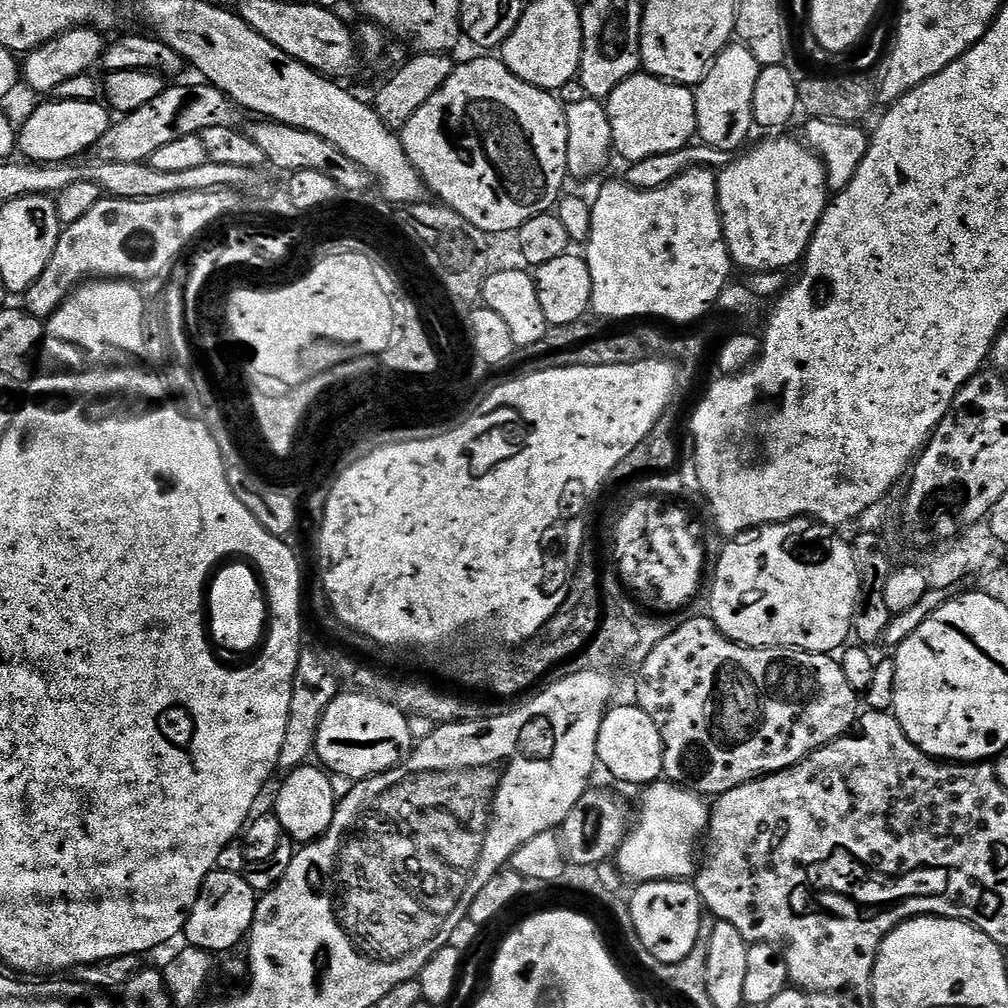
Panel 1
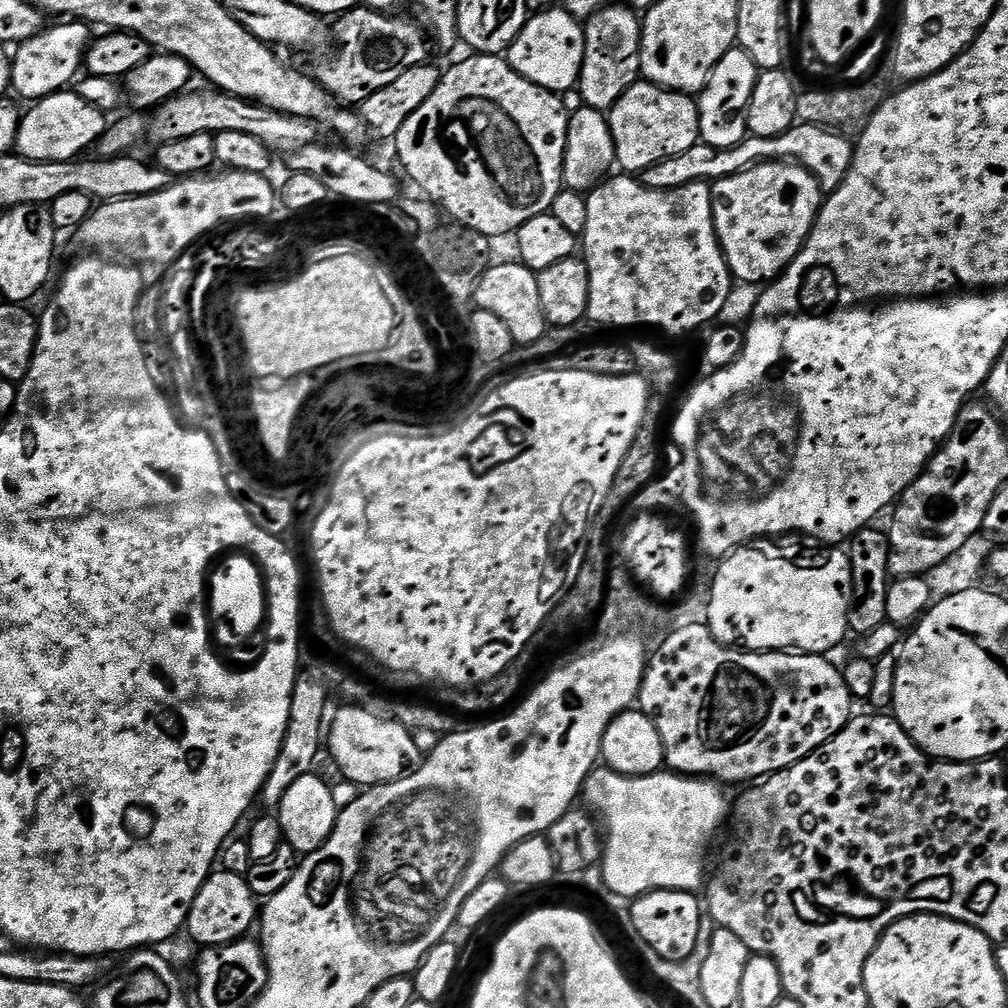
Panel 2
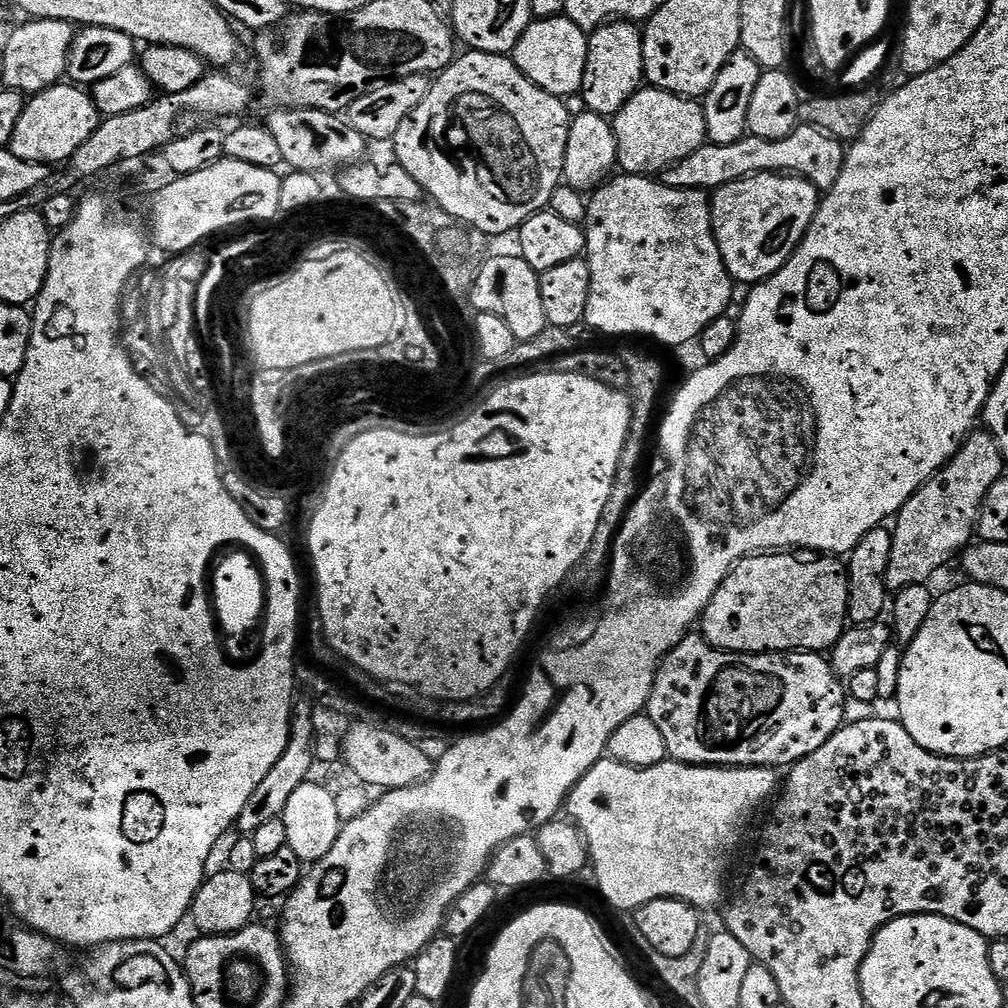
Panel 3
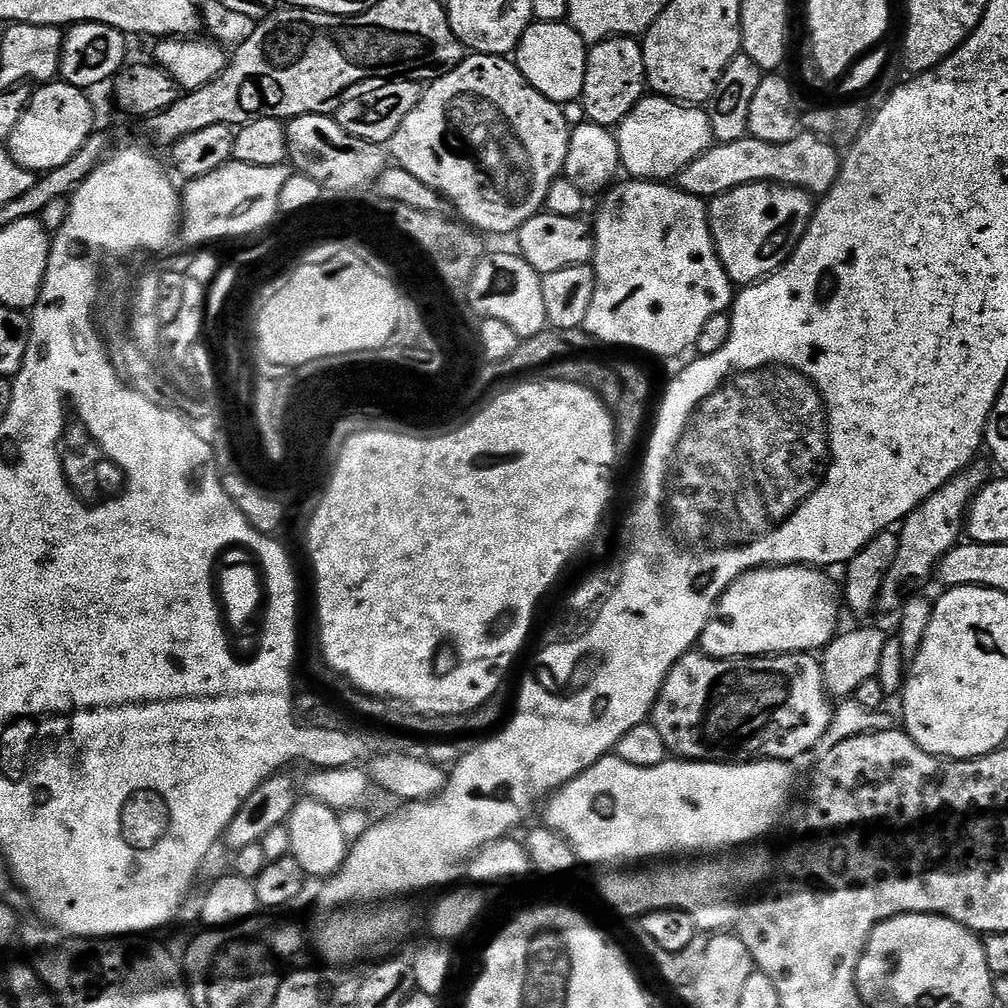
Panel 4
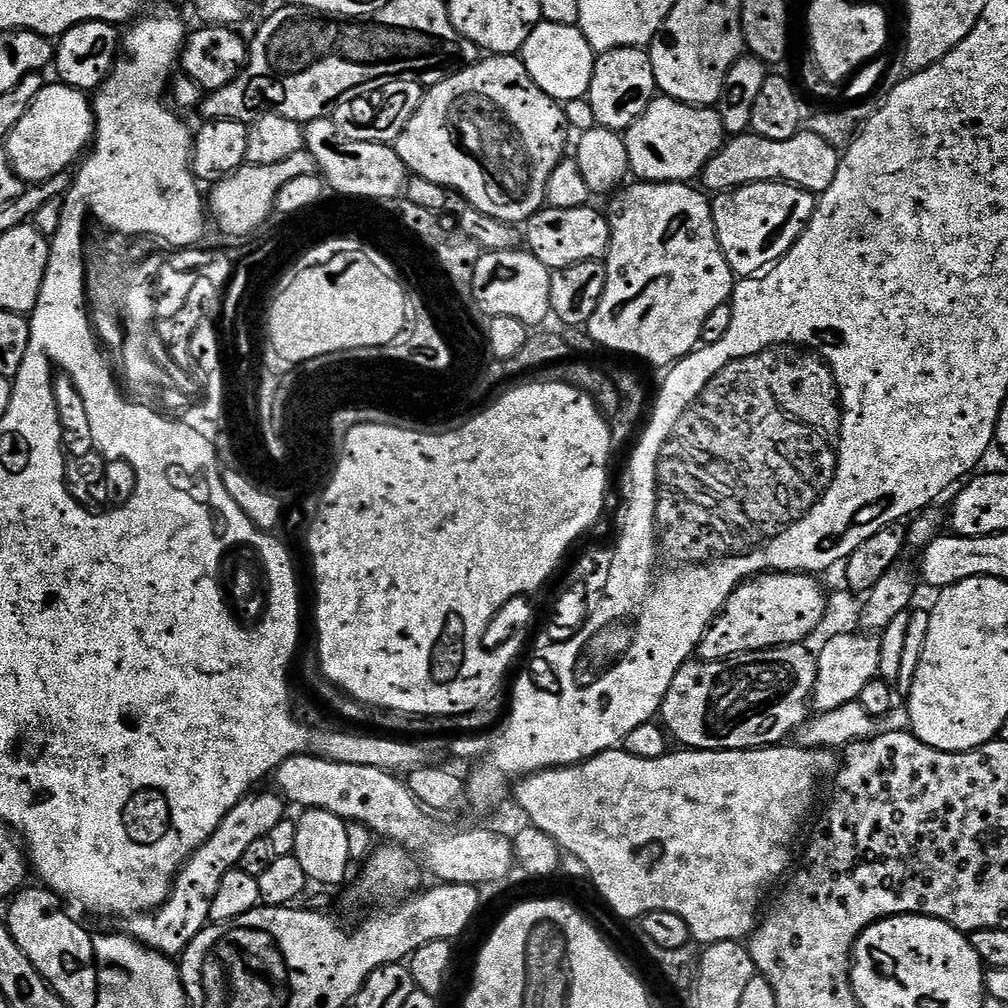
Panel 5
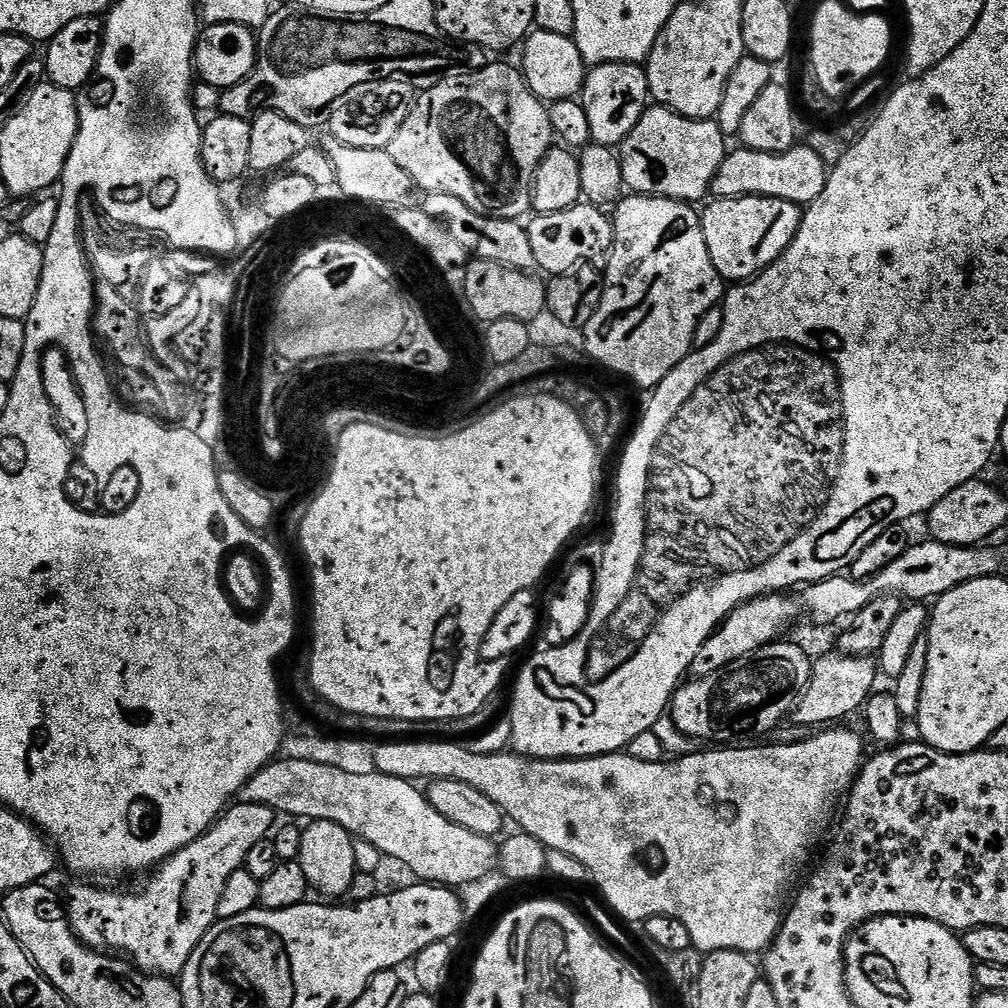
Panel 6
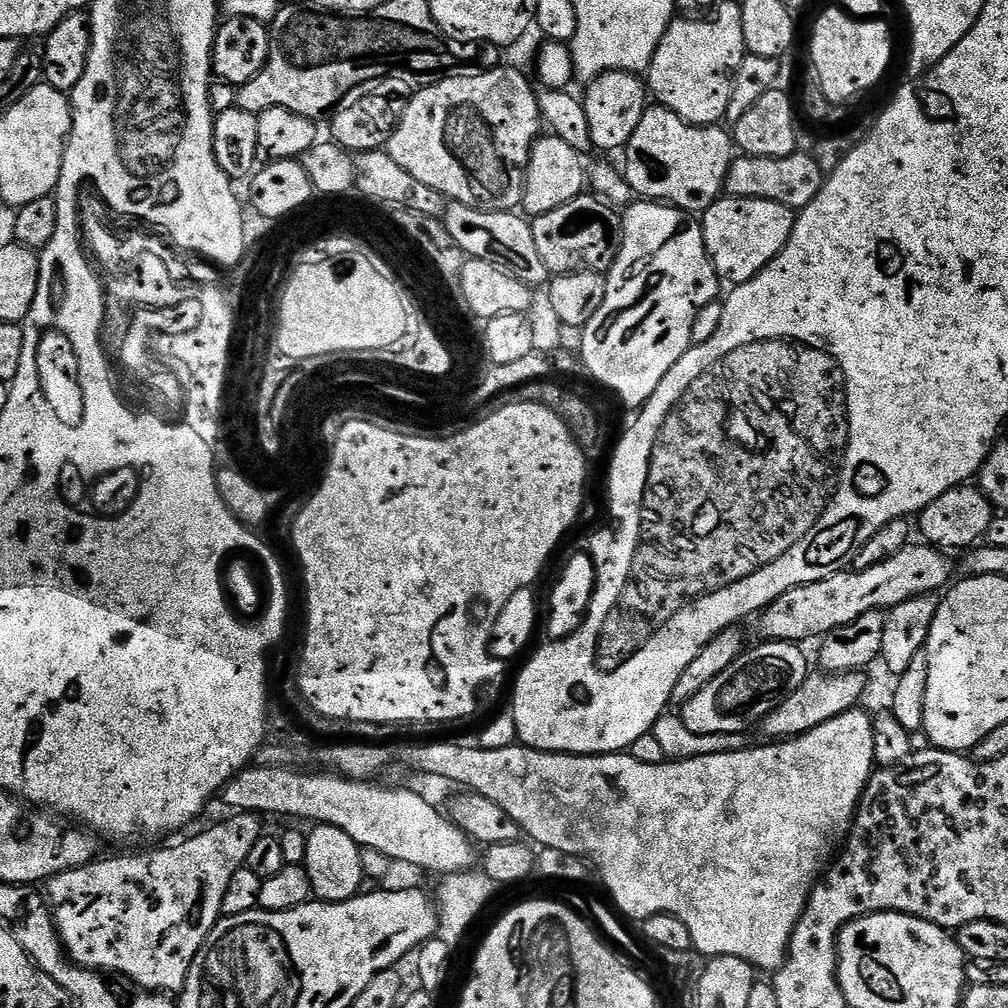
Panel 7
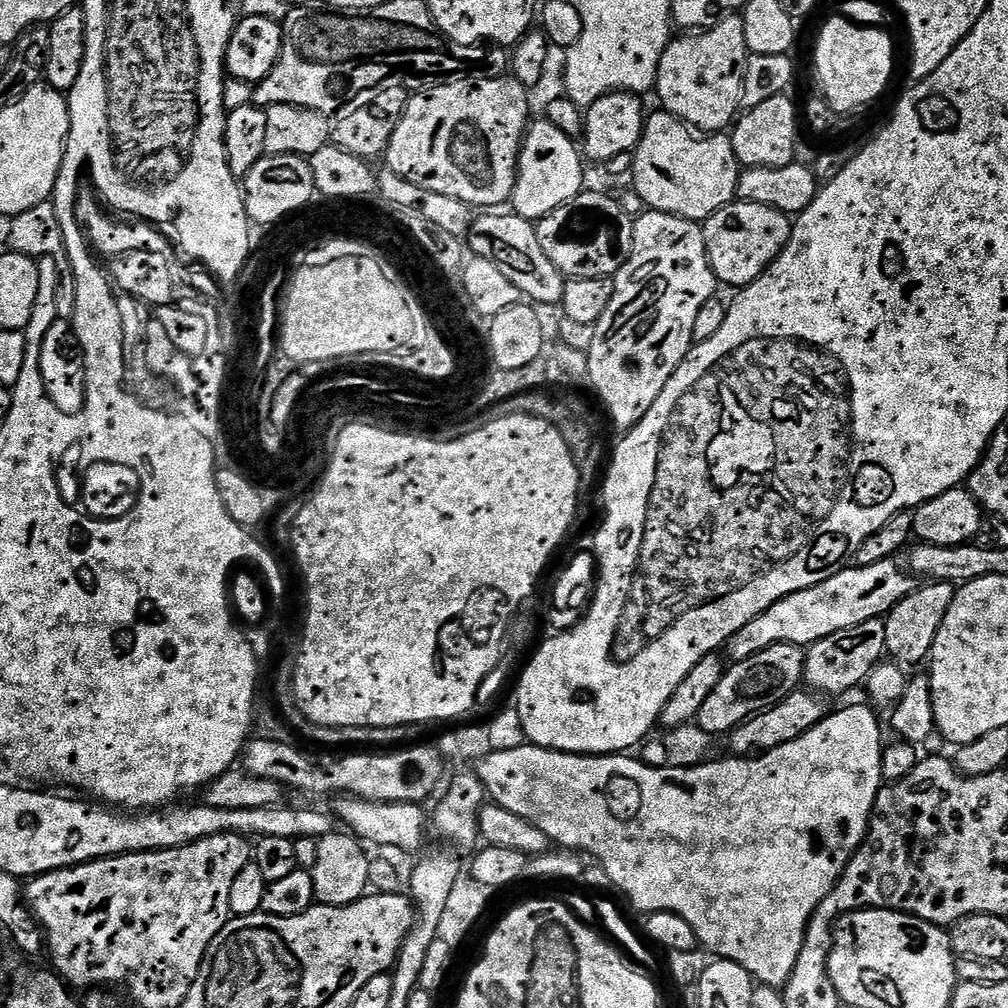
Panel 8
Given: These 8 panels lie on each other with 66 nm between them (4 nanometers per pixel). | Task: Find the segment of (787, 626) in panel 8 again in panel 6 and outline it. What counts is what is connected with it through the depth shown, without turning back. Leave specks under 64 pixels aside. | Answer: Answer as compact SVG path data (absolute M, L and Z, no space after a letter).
M931 538L925 541L925 544L913 543L904 551L902 558L898 558L898 562L890 562L886 570L874 574L874 578L869 580L853 580L841 574L807 585L803 589L804 608L812 615L811 623L835 624L845 618L851 618L858 610L862 610L862 606L883 595L897 598L905 596L905 601L908 602L928 602L954 590L954 586L997 575L1004 564L1003 558L994 549L988 548L992 546L959 548L953 544L940 544Z

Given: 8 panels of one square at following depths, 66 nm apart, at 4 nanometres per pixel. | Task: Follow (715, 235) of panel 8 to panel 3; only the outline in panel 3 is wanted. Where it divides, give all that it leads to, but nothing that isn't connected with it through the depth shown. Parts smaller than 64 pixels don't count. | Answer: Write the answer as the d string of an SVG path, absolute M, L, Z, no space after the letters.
M755 172L711 193L712 232L733 281L755 286L776 273L807 234L821 199L809 180L779 172Z

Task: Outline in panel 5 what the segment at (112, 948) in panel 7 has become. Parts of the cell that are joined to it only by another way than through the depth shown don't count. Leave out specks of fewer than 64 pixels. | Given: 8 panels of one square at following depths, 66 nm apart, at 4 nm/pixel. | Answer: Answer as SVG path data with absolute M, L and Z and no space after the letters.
M272 790L259 791L249 792L236 803L234 810L226 814L226 818L222 818L218 830L214 830L212 837L180 869L168 897L159 908L153 908L151 912L138 912L127 921L127 935L155 952L176 958L184 953L186 946L201 930L208 927L210 902L214 902L218 882L222 882L224 875L239 865L242 853L247 847L267 838L270 830L274 830L274 826L278 826L278 822L286 818L284 797Z

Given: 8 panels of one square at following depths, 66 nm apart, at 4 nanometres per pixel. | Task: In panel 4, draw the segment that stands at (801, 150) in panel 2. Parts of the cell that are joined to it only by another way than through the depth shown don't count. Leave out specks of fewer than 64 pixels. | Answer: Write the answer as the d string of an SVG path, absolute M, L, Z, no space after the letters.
M801 131L781 144L745 138L707 148L698 158L694 158L694 162L690 162L690 166L676 175L674 184L680 191L705 202L743 184L767 183L802 188L813 197L823 198L836 185L841 163L841 153L833 144L809 132Z

